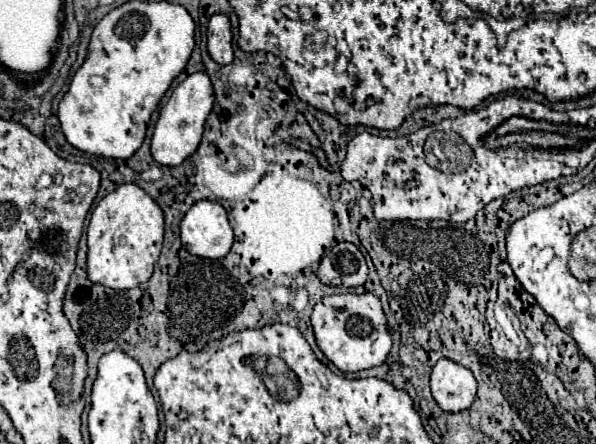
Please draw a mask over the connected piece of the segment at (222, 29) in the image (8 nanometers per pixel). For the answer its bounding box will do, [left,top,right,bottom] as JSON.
[208,15,234,63]

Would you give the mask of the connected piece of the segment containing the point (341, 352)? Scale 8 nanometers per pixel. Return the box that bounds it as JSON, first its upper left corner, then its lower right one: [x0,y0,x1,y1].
[312,293,392,373]

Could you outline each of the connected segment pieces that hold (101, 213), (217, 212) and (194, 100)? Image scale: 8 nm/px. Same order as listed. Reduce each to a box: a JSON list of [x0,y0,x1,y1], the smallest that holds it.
[[88,183,164,289],[180,201,234,259],[152,73,214,165]]

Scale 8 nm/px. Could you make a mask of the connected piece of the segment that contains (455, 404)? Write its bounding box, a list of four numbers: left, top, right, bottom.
[430,359,476,413]

